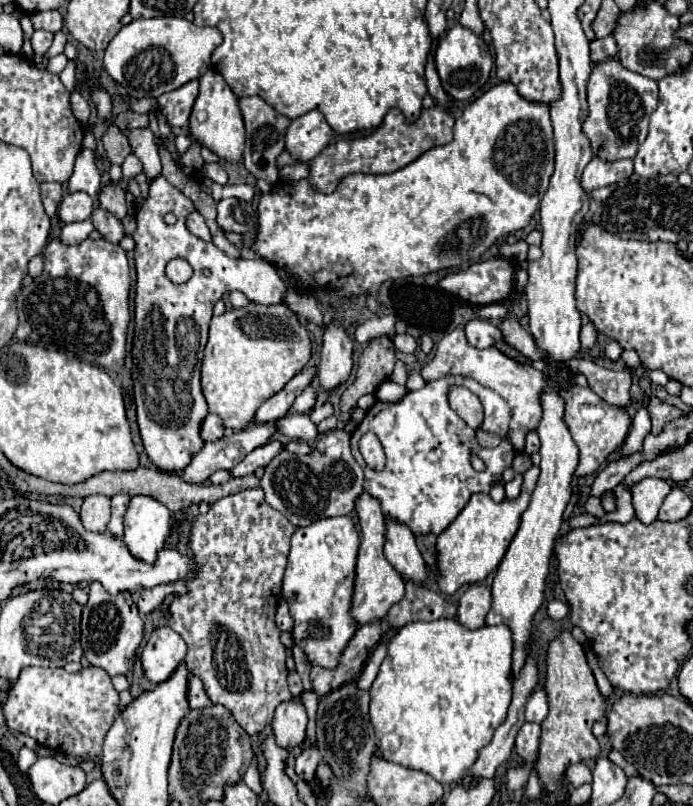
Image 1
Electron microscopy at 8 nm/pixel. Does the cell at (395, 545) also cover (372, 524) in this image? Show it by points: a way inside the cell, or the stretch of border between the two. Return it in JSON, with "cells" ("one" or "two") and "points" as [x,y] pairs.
{"cells":"two","points":[[386,517],[387,533],[383,548],[384,555],[388,563],[396,569],[406,583]]}

